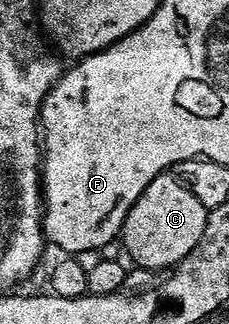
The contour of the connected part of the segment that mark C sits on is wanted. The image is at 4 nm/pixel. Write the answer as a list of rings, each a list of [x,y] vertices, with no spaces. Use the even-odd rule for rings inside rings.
[[[157,177],[148,187],[148,191],[140,195],[132,211],[128,211],[128,219],[120,234],[120,245],[126,248],[127,255],[134,260],[133,264],[137,268],[151,271],[173,270],[184,258],[192,255],[200,239],[204,239],[204,227],[210,218],[209,212],[204,203],[196,199],[189,184],[175,177]]]

